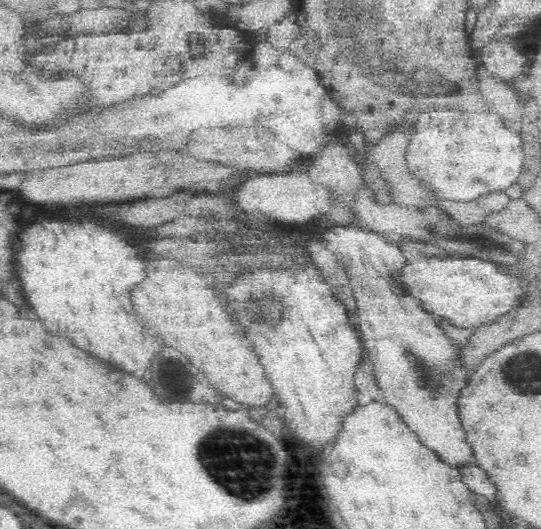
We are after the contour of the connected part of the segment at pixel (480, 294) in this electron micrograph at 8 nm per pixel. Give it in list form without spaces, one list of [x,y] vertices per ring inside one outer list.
[[[429,257],[411,261],[403,267],[399,275],[405,296],[419,301],[421,310],[434,317],[445,318],[451,325],[459,327],[479,327],[493,323],[497,317],[519,307],[525,297],[525,289],[515,275],[505,275],[491,261],[483,259],[441,259]]]

